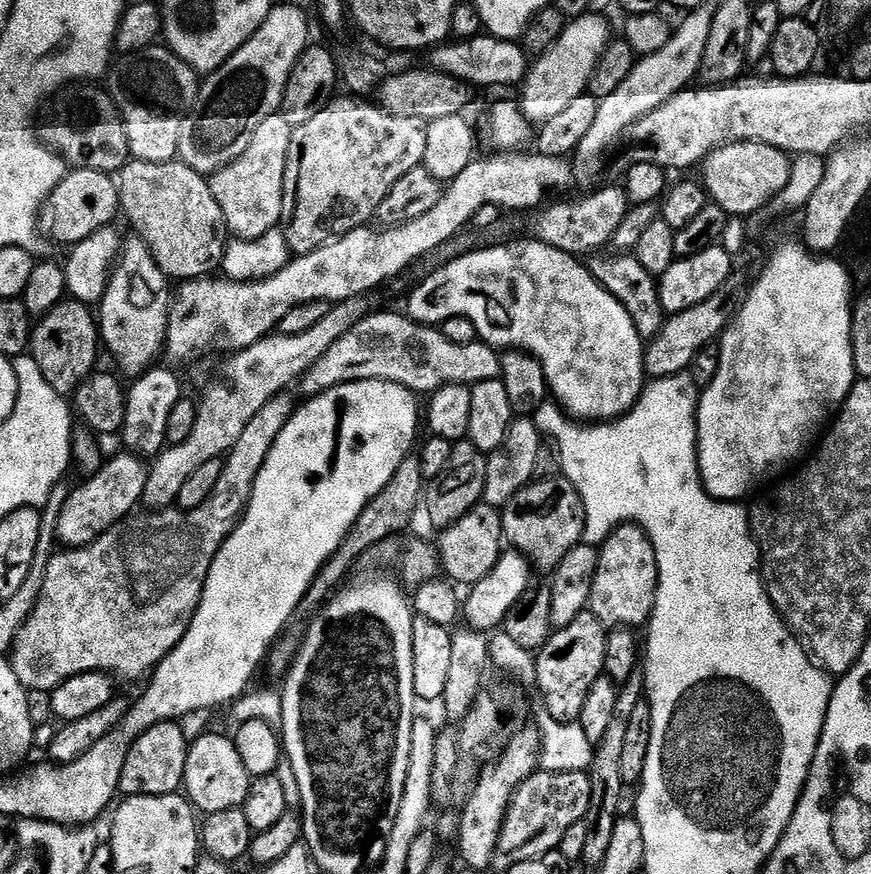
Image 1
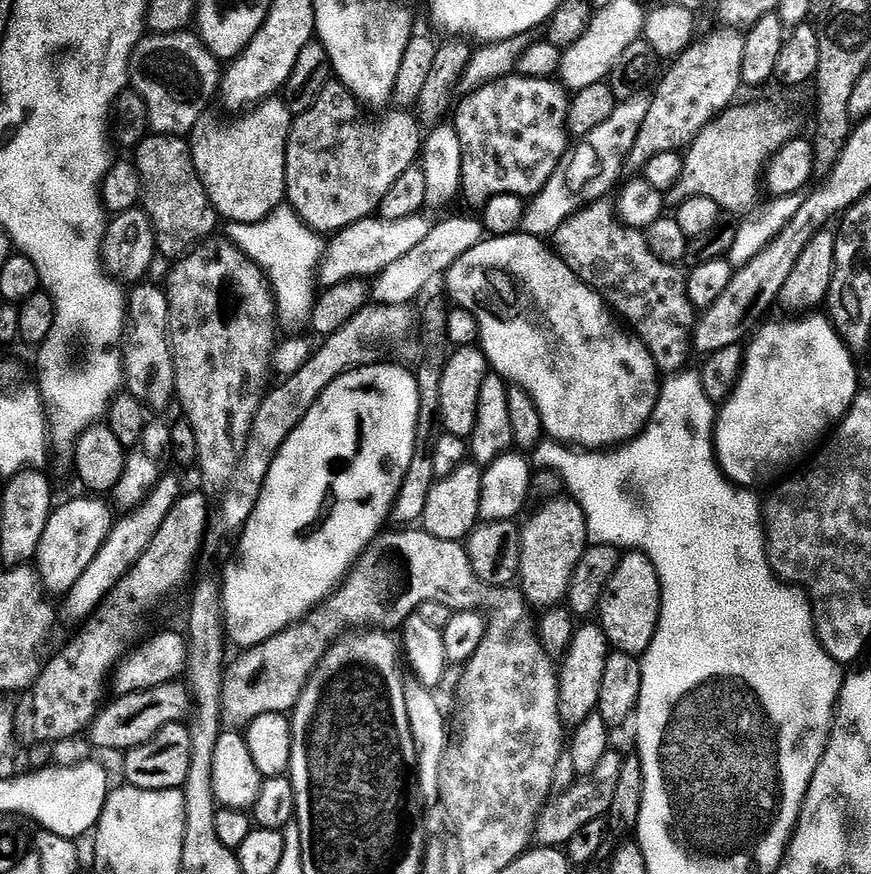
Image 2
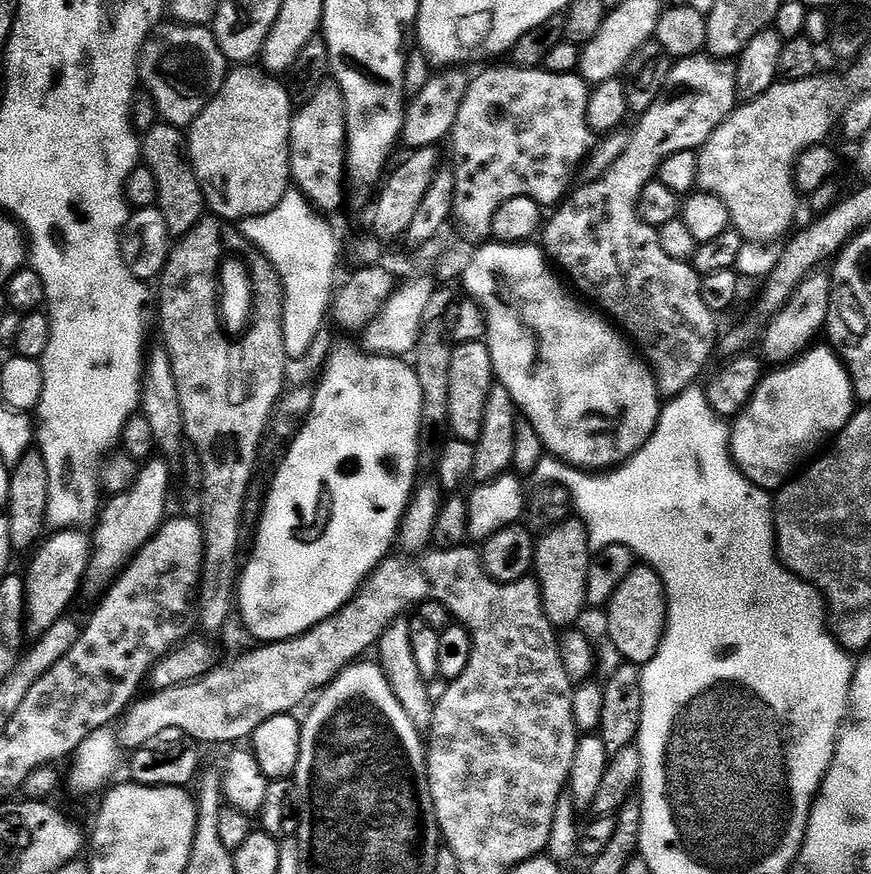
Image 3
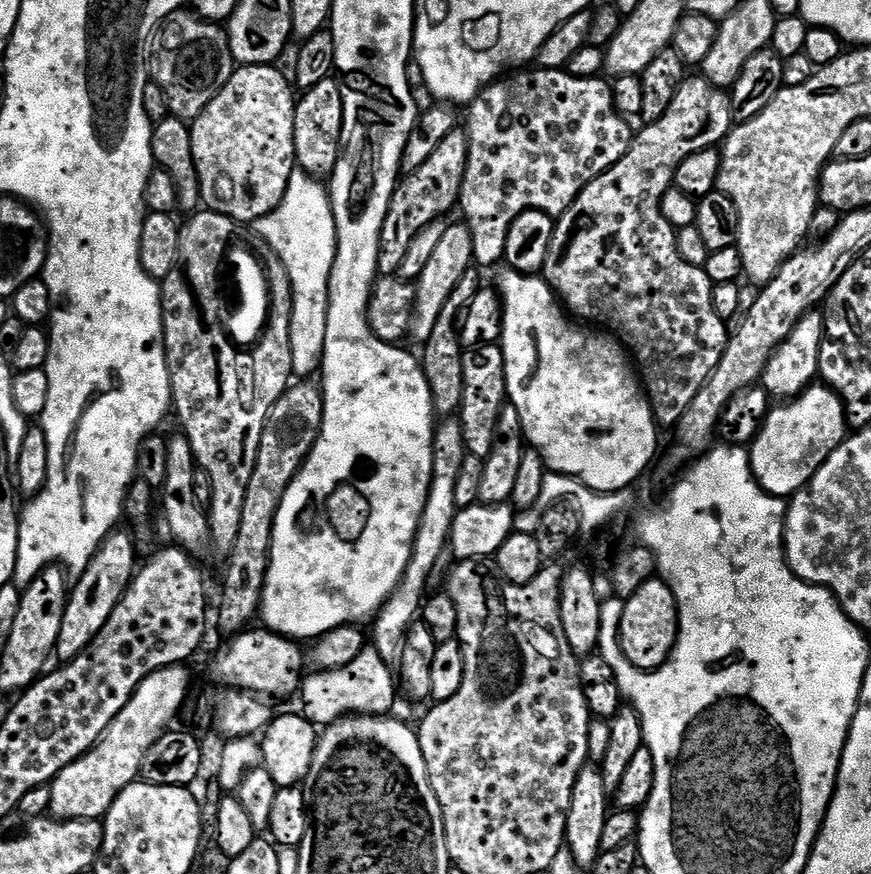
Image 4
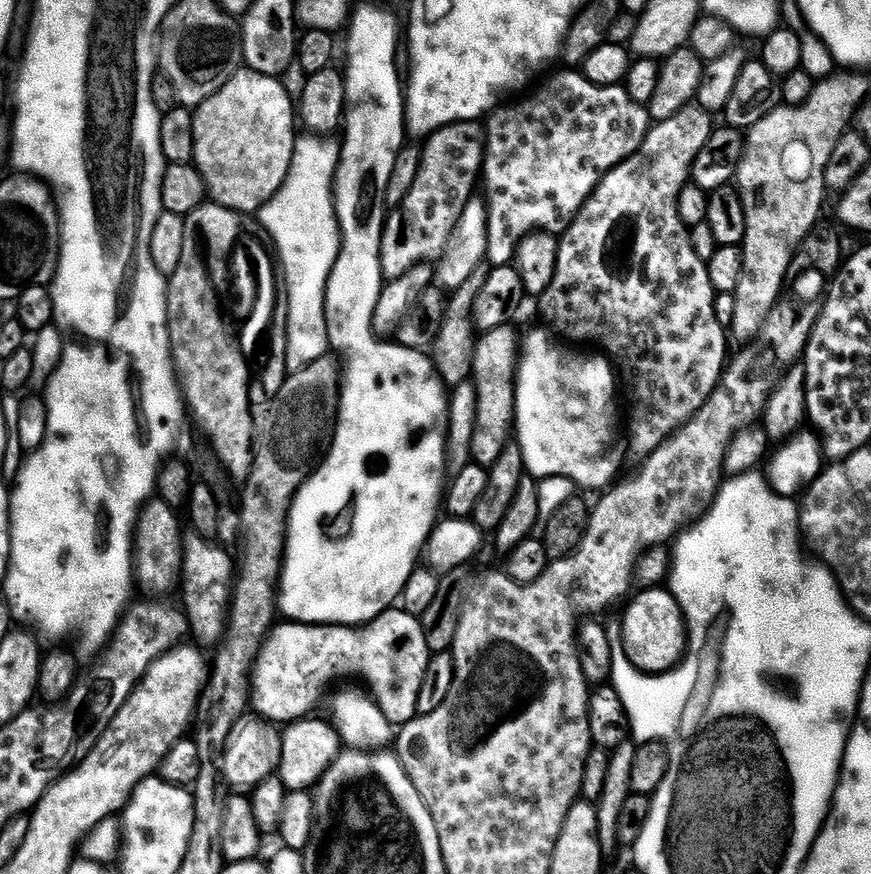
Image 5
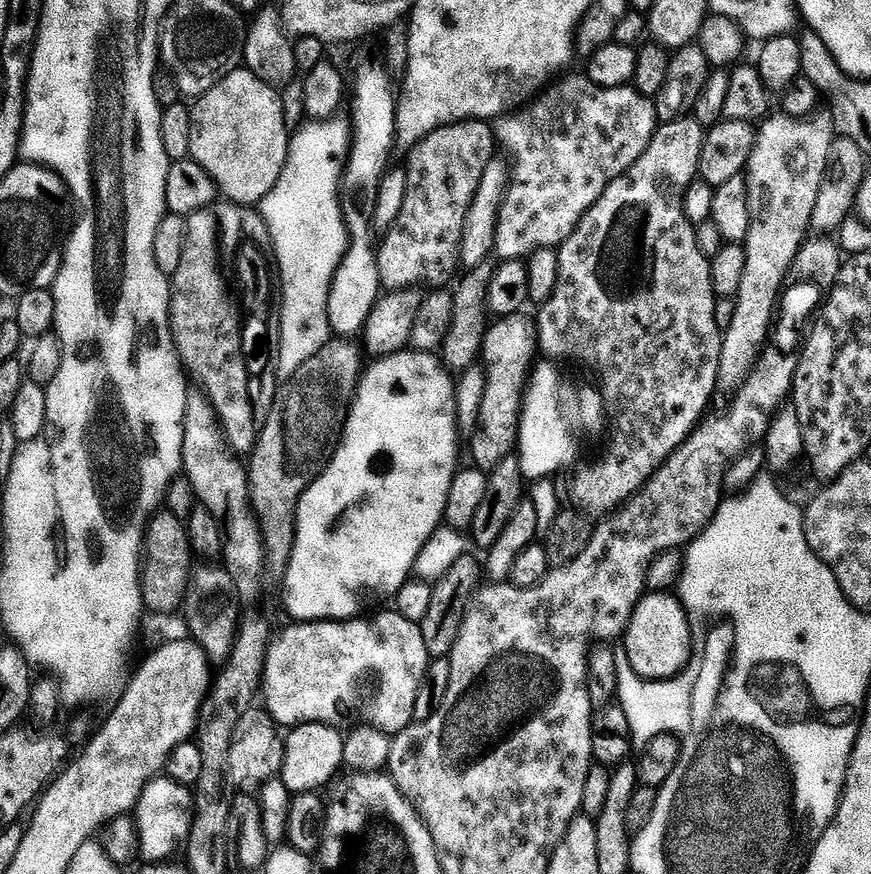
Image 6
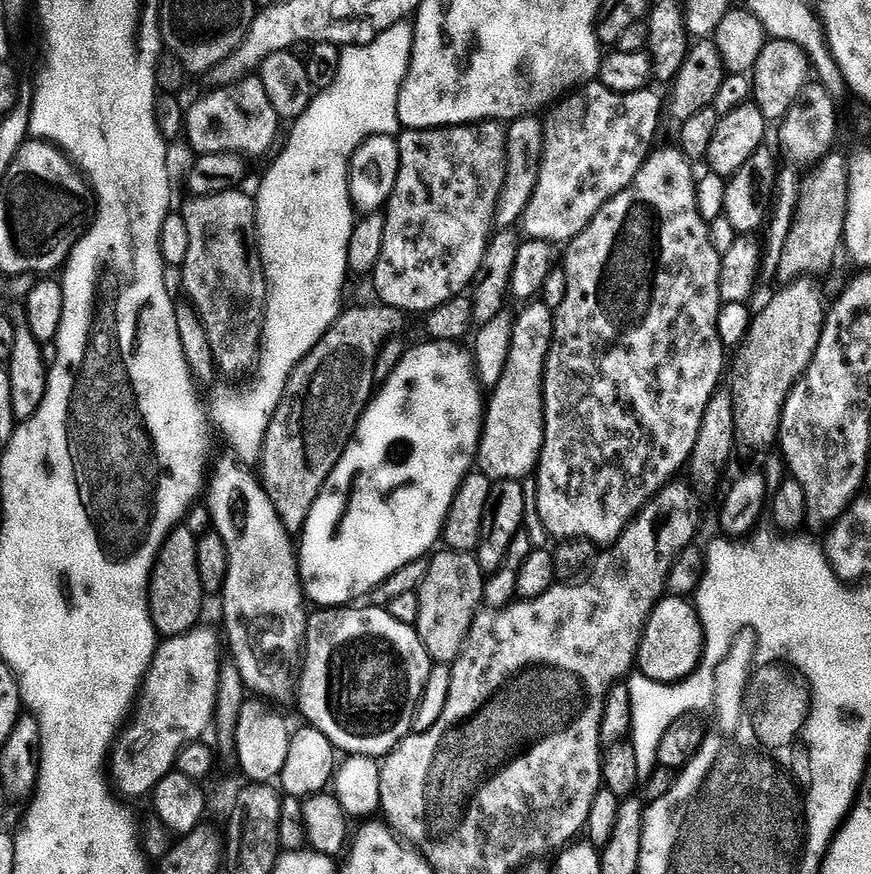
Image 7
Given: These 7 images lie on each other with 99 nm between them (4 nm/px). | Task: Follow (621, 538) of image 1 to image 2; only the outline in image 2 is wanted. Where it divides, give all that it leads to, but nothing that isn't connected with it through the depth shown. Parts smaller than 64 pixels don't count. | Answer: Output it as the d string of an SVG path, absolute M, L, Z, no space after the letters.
M628 550L621 555L620 564L600 599L598 623L609 645L617 652L640 658L651 646L660 625L660 579L643 552Z

